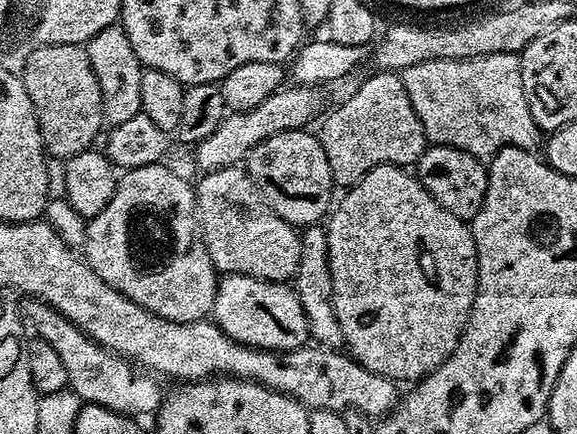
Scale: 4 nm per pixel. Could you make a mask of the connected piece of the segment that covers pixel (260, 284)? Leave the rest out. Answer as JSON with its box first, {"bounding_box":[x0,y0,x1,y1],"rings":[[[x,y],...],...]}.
{"bounding_box":[212,274,310,354],"rings":[[[242,274],[222,277],[217,284],[217,299],[213,305],[212,321],[221,331],[241,346],[275,354],[290,354],[293,350],[303,350],[310,345],[309,320],[301,298],[292,285],[284,282],[266,282],[263,278],[248,278]]]}

